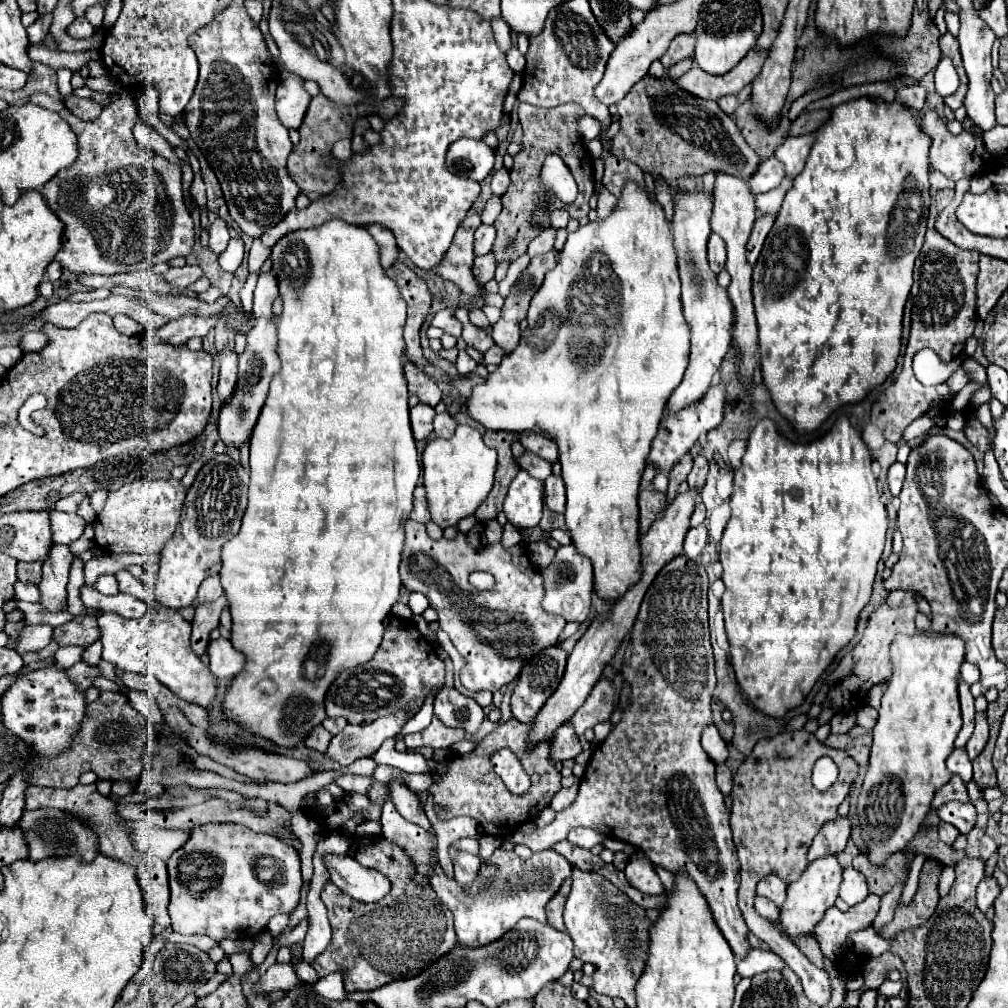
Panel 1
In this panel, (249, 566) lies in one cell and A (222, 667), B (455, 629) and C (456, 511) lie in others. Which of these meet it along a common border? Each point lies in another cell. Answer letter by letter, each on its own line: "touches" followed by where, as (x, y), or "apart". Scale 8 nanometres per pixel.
A: touches (245, 657)
B: touches (402, 553)
C: touches (421, 466)

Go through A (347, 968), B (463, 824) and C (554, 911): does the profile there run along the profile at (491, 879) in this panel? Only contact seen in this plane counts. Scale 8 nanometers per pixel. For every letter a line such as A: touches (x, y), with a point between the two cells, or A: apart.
A: touches (447, 909)
B: touches (446, 874)
C: touches (549, 900)

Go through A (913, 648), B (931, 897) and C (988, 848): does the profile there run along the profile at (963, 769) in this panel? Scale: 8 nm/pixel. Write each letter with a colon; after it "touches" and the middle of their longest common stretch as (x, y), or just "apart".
A: touches (946, 765)
B: apart
C: apart

